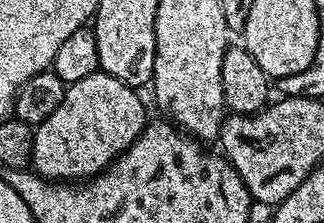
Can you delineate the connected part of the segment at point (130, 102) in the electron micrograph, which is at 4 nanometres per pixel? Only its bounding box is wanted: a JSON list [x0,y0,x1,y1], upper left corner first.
[32,70,146,181]

